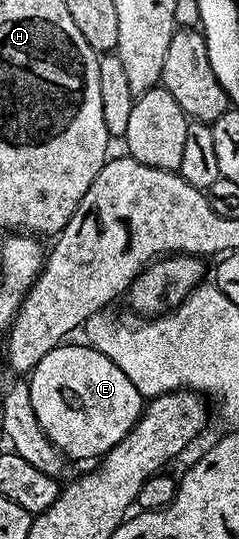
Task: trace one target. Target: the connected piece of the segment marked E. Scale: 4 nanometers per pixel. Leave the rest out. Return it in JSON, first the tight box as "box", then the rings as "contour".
{"box":[27,344,146,459],"contour":[[[61,344],[55,346],[38,364],[30,371],[27,379],[30,388],[30,404],[34,404],[34,416],[38,416],[38,424],[42,424],[42,432],[53,442],[65,459],[93,458],[99,459],[110,452],[130,428],[140,419],[146,405],[146,399],[140,395],[138,388],[130,384],[130,376],[114,364],[102,352],[98,352],[93,346],[81,344],[81,346],[68,346]]]}

